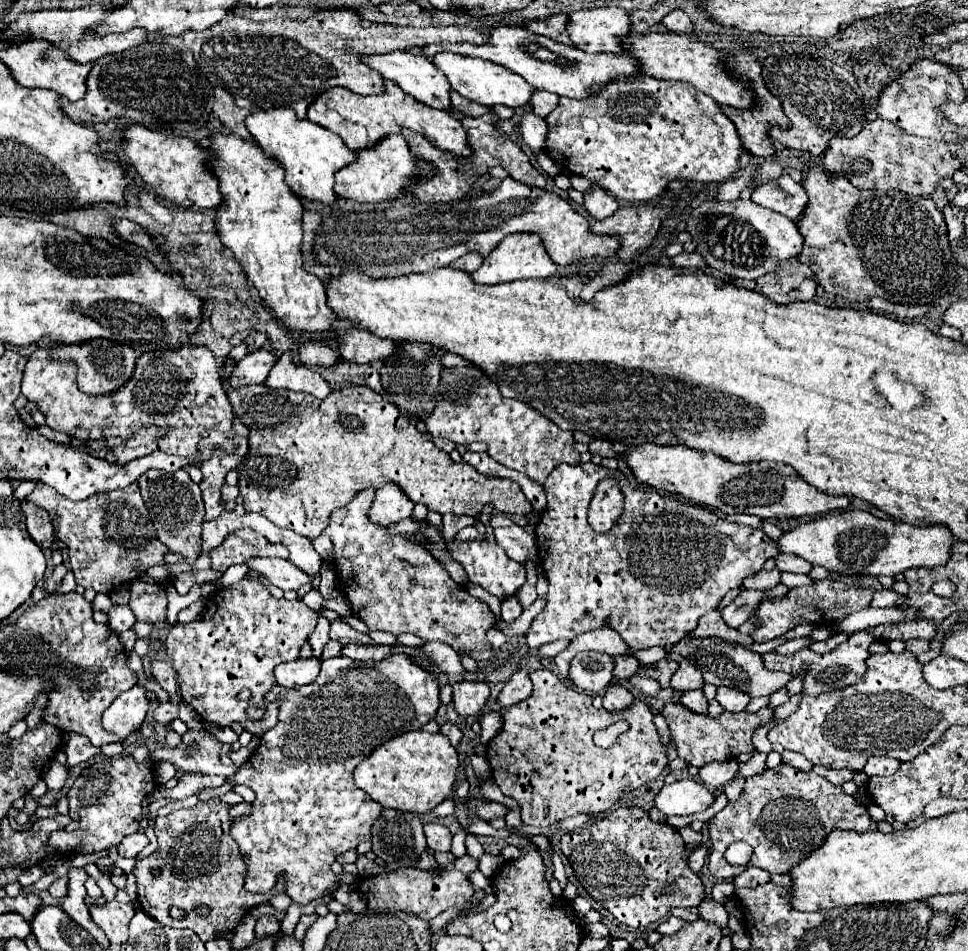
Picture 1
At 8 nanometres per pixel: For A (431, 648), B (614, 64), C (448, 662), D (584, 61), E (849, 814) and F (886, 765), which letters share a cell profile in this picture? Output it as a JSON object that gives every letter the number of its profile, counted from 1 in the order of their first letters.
{"A":1,"B":2,"C":1,"D":2,"E":3,"F":4}

